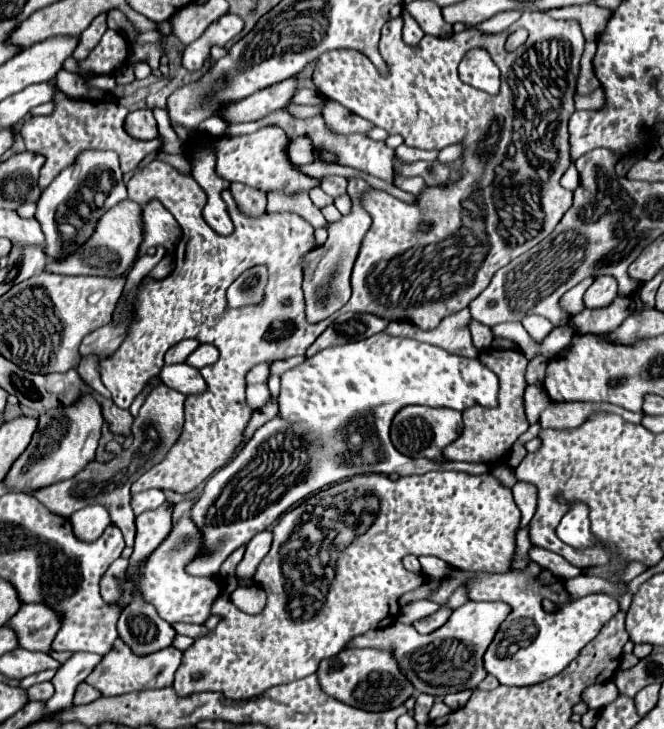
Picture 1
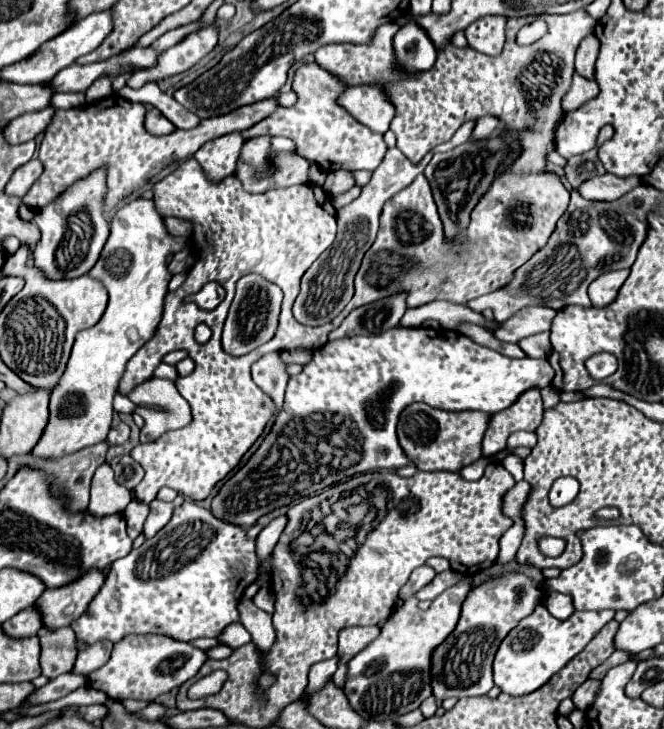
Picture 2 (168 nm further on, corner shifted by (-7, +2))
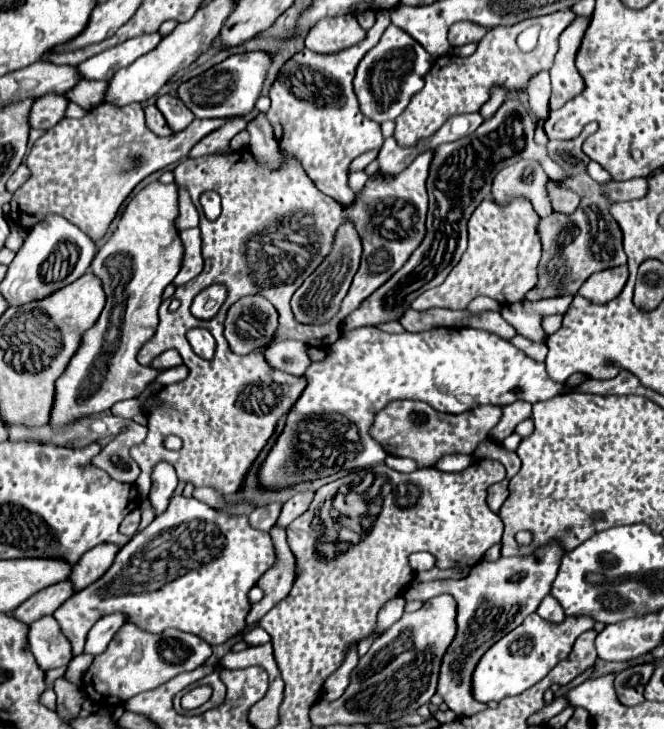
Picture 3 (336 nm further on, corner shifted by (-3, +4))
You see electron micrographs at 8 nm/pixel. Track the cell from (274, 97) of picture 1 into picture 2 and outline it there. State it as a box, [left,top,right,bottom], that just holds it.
[23,95,277,213]

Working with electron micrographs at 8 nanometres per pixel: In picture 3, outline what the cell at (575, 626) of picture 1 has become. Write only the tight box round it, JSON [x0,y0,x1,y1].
[473,613,593,703]

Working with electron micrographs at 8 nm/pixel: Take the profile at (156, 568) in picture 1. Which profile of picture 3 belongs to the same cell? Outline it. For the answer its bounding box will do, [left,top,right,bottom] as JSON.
[53,495,275,655]

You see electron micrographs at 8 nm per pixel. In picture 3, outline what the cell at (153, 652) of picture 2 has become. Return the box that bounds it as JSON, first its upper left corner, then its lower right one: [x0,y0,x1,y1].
[83,623,211,705]

